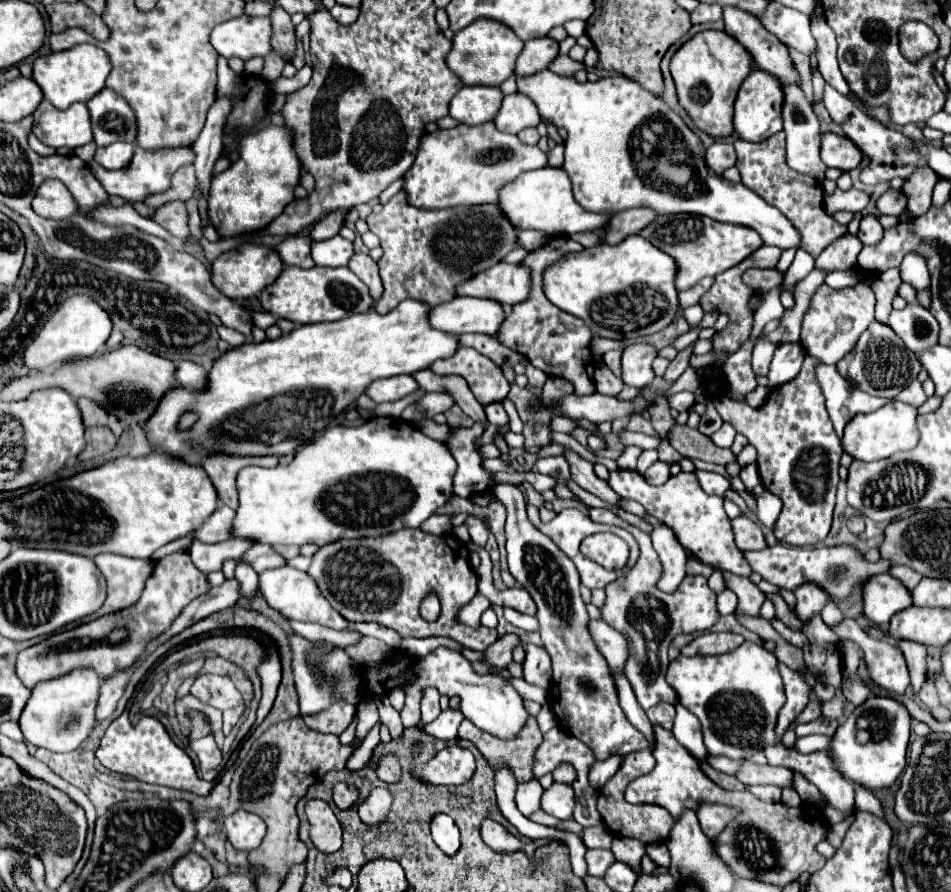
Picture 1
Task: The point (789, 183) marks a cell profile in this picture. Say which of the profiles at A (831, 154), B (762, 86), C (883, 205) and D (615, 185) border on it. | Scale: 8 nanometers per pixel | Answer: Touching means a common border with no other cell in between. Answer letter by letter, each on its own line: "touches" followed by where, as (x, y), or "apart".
A: apart
B: touches (760, 140)
C: apart
D: touches (775, 208)

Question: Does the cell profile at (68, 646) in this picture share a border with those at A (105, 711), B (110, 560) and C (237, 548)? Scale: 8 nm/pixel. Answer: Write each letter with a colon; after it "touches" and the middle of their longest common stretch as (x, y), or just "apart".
A: touches (120, 671)
B: touches (139, 597)
C: touches (195, 564)

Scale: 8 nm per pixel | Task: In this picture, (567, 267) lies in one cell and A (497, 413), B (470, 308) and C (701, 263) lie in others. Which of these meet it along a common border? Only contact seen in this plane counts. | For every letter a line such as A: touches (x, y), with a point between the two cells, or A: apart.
A: apart
B: apart
C: touches (666, 255)

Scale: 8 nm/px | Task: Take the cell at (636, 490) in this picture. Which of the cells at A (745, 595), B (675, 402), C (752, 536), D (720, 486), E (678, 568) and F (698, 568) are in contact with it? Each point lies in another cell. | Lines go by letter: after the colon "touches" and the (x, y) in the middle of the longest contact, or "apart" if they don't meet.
A: touches (731, 572)
B: apart
C: touches (734, 537)
D: touches (703, 489)
E: touches (675, 535)
F: touches (707, 564)

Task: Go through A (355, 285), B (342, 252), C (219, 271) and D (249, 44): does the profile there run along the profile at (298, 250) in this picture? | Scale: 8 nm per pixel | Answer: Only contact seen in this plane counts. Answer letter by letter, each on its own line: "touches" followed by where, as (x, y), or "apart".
A: touches (299, 267)
B: touches (311, 255)
C: touches (279, 257)
D: apart

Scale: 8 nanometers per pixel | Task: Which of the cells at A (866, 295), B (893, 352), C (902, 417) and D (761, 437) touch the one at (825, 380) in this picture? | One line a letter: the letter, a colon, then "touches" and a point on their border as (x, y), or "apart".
A: touches (827, 363)
B: touches (857, 387)
C: touches (861, 413)
D: touches (824, 402)

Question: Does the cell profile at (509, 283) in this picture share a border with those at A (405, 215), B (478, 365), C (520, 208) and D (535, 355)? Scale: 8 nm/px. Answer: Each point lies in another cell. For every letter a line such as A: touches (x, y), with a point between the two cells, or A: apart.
A: touches (473, 275)
B: apart
C: apart
D: touches (530, 284)

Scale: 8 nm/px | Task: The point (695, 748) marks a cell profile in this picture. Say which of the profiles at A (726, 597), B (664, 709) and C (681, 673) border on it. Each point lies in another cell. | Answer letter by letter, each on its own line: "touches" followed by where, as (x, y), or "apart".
A: apart
B: touches (674, 717)
C: touches (699, 722)

